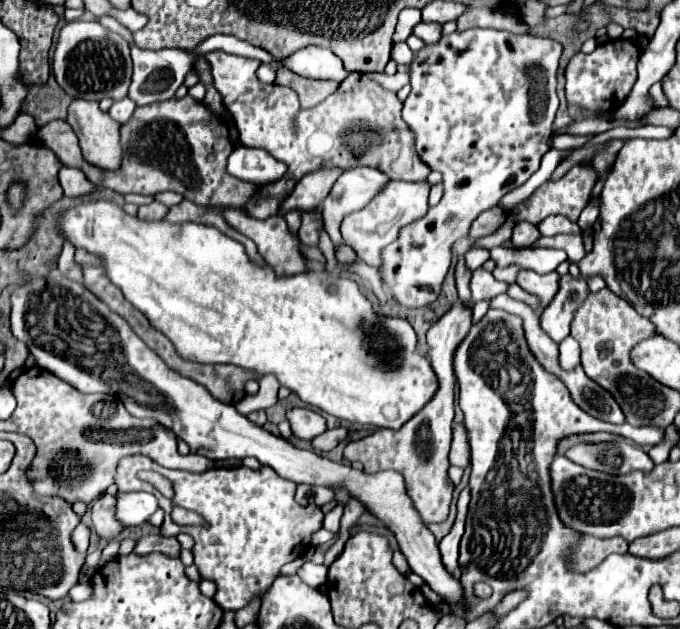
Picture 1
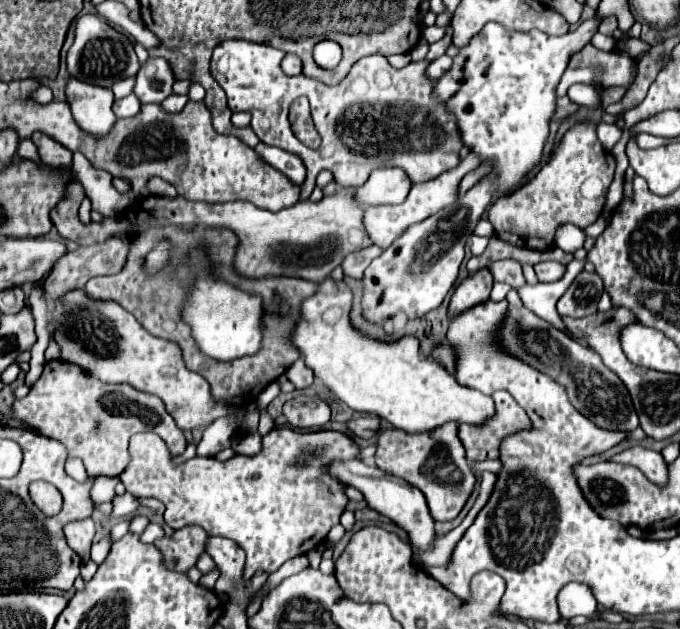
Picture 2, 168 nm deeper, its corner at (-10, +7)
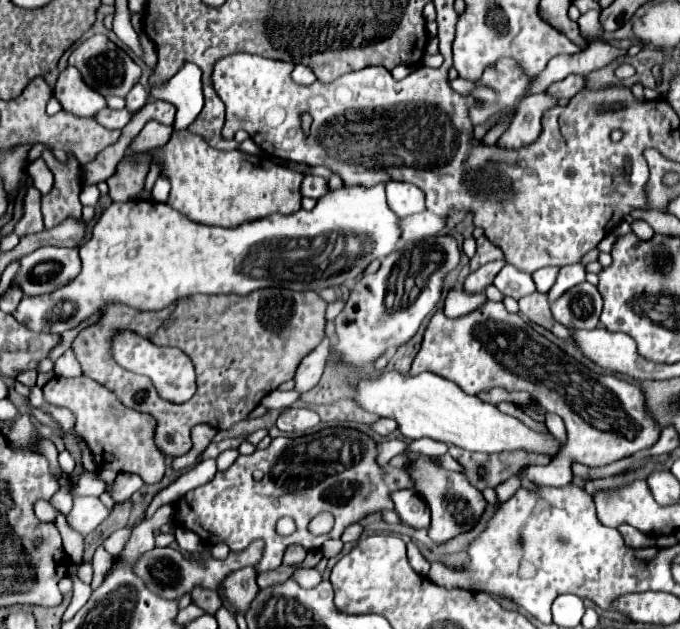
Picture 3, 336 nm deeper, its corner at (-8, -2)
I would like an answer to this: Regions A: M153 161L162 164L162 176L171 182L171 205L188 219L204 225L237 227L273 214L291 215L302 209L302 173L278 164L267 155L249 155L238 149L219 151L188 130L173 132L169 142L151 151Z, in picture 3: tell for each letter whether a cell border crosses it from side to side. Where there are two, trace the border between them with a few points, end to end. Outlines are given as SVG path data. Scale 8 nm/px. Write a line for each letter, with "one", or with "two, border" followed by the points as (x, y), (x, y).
A: one

